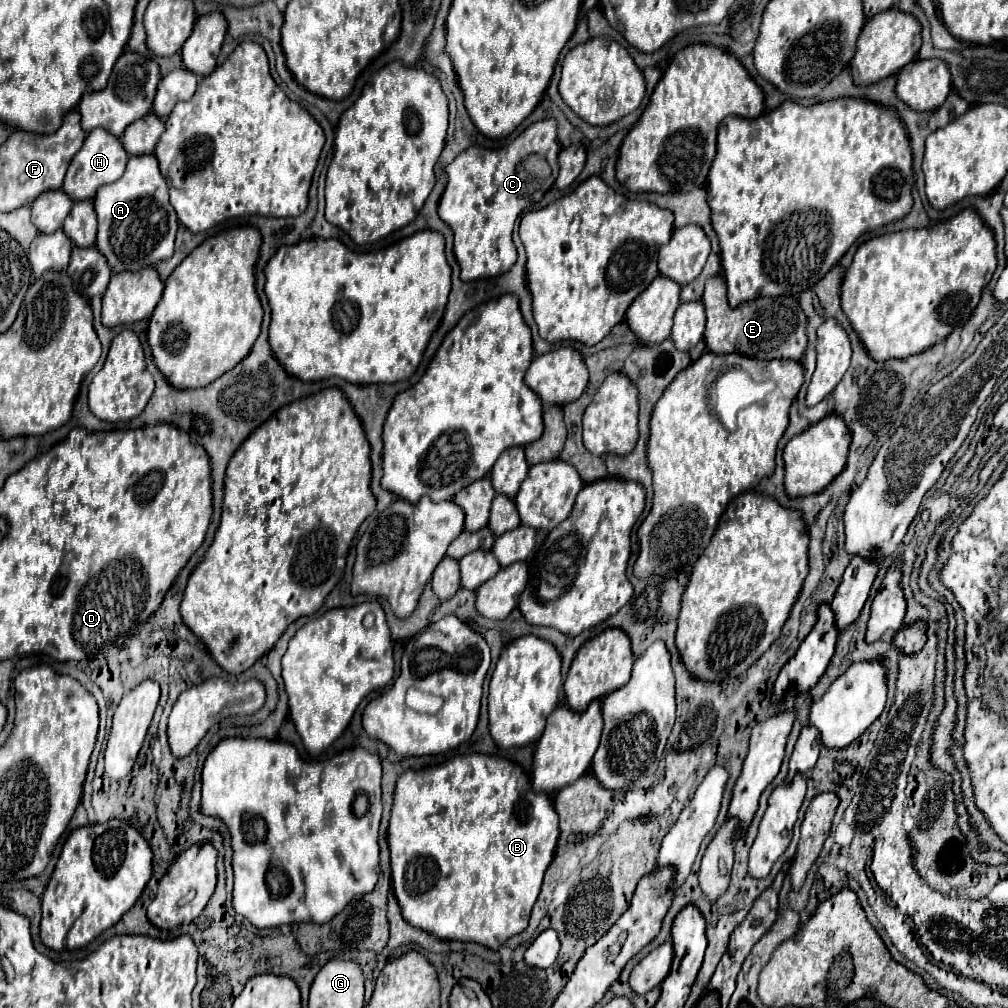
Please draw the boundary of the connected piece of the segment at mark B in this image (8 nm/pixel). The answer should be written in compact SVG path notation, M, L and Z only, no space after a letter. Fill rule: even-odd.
M469 754L469 756L455 756L451 762L435 766L435 768L405 770L397 778L391 820L389 820L389 836L387 836L389 852L391 852L391 886L393 886L395 898L401 906L403 918L411 926L423 928L425 932L431 932L439 940L477 942L489 950L499 950L499 946L505 944L511 936L521 934L527 928L531 908L533 908L533 904L539 896L539 890L541 890L543 874L553 860L557 838L559 838L559 818L557 818L557 812L555 812L549 796L533 792L529 778L511 760L505 760L499 756L489 756L489 754Z

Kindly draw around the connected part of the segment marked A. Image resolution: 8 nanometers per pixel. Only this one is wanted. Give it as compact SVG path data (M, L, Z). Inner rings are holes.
M153 154L131 156L125 174L117 182L99 188L93 204L99 220L95 246L107 258L107 264L115 274L125 270L137 272L173 256L179 222L169 204L169 184L161 176Z

